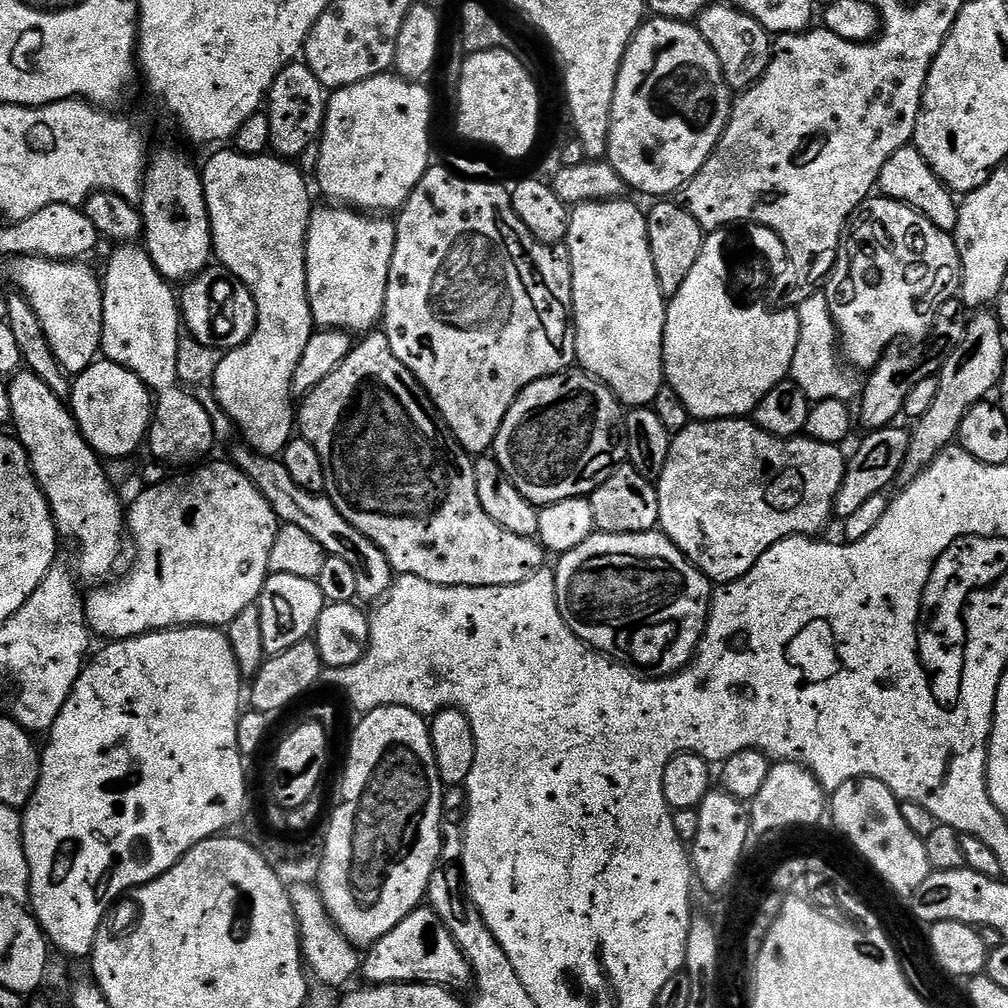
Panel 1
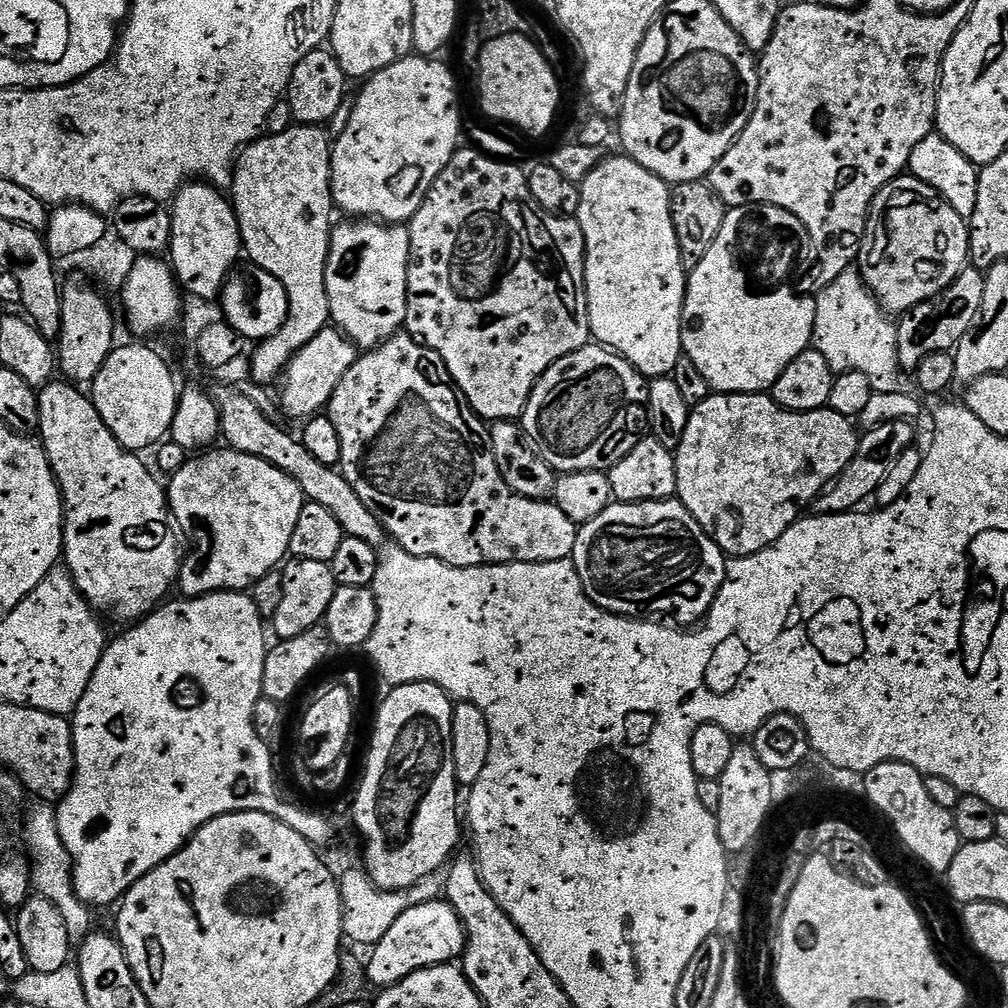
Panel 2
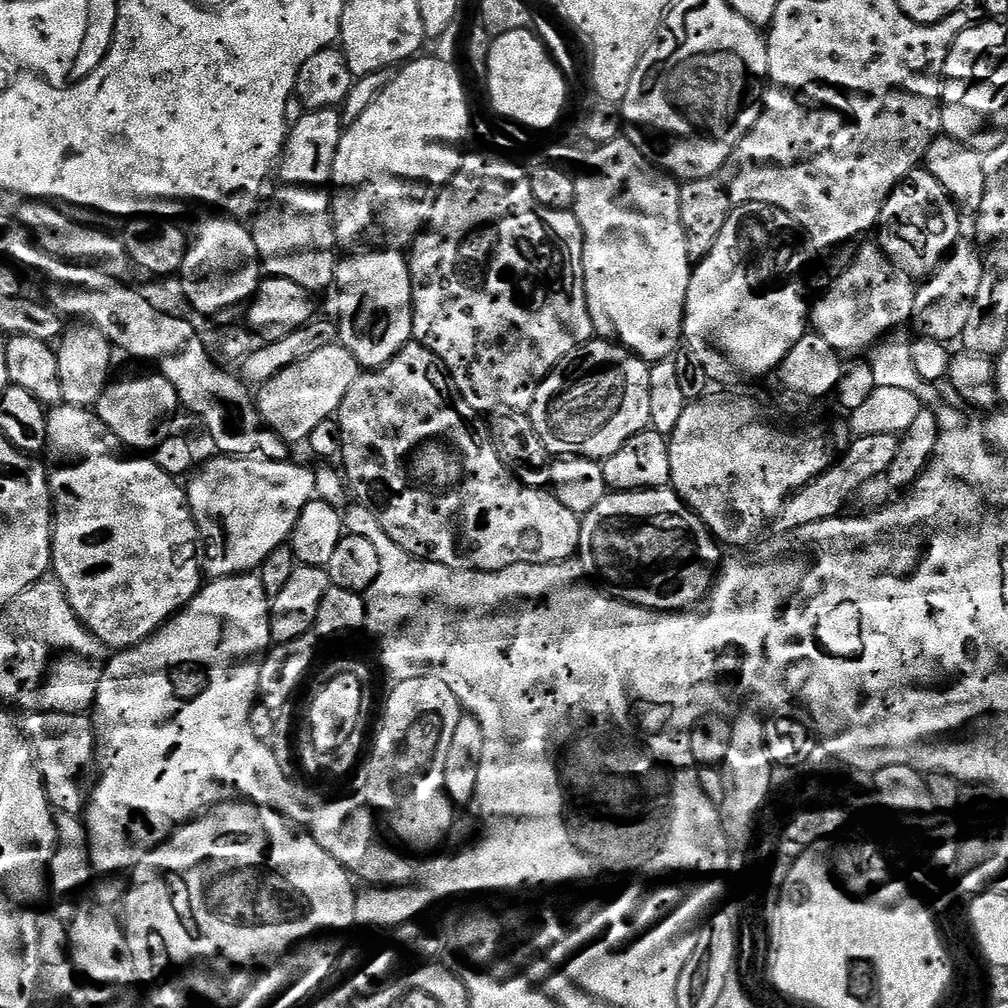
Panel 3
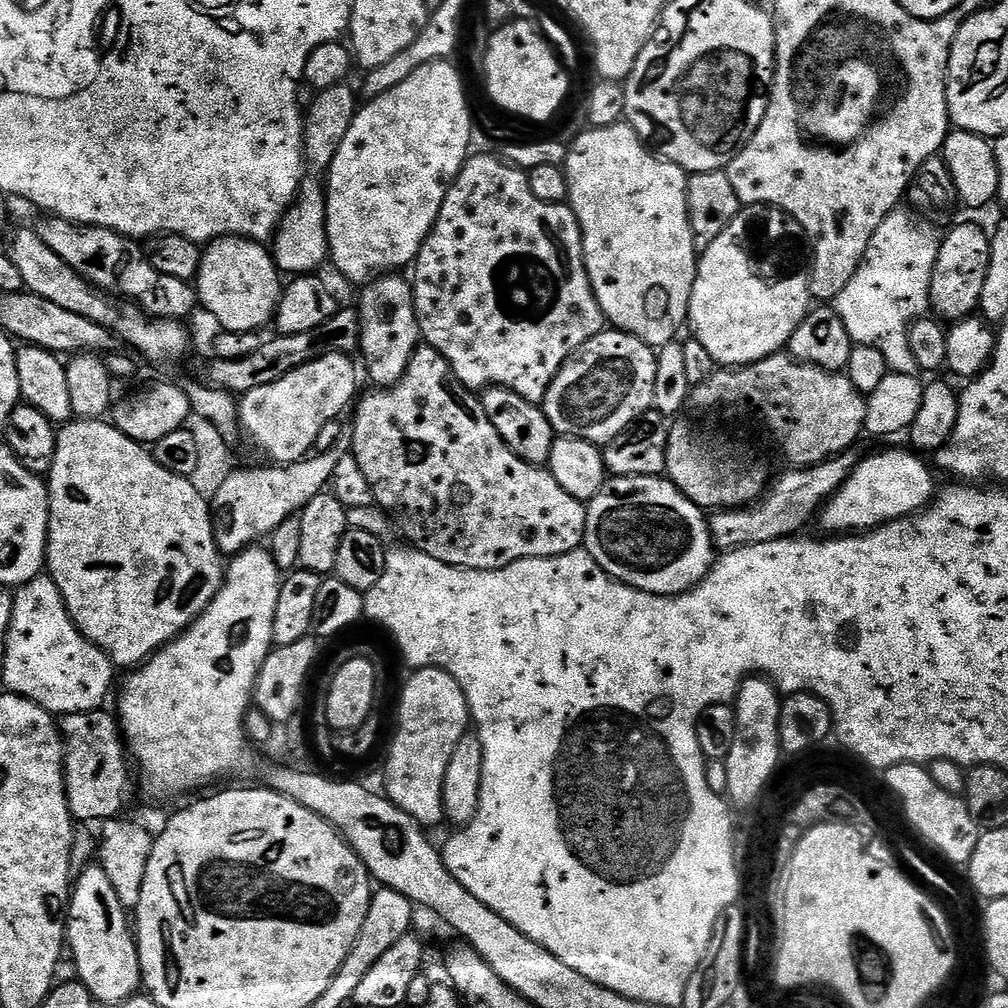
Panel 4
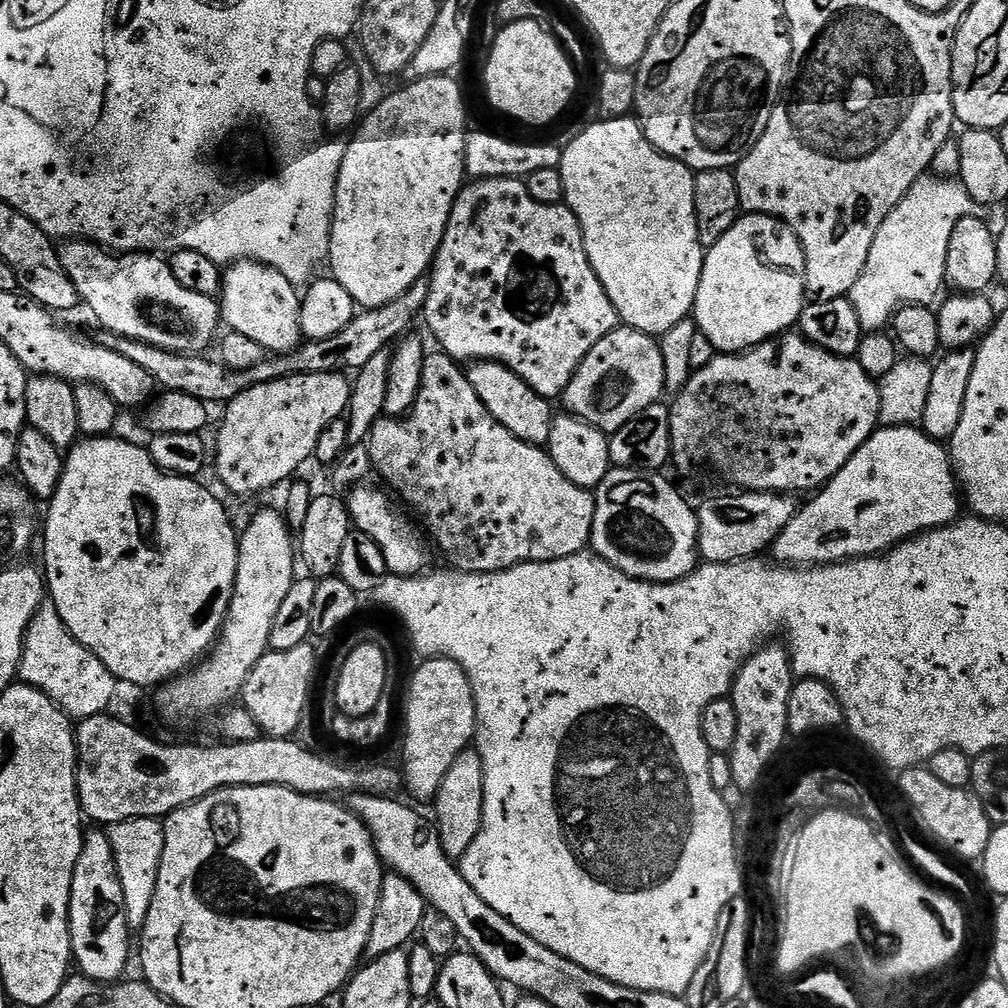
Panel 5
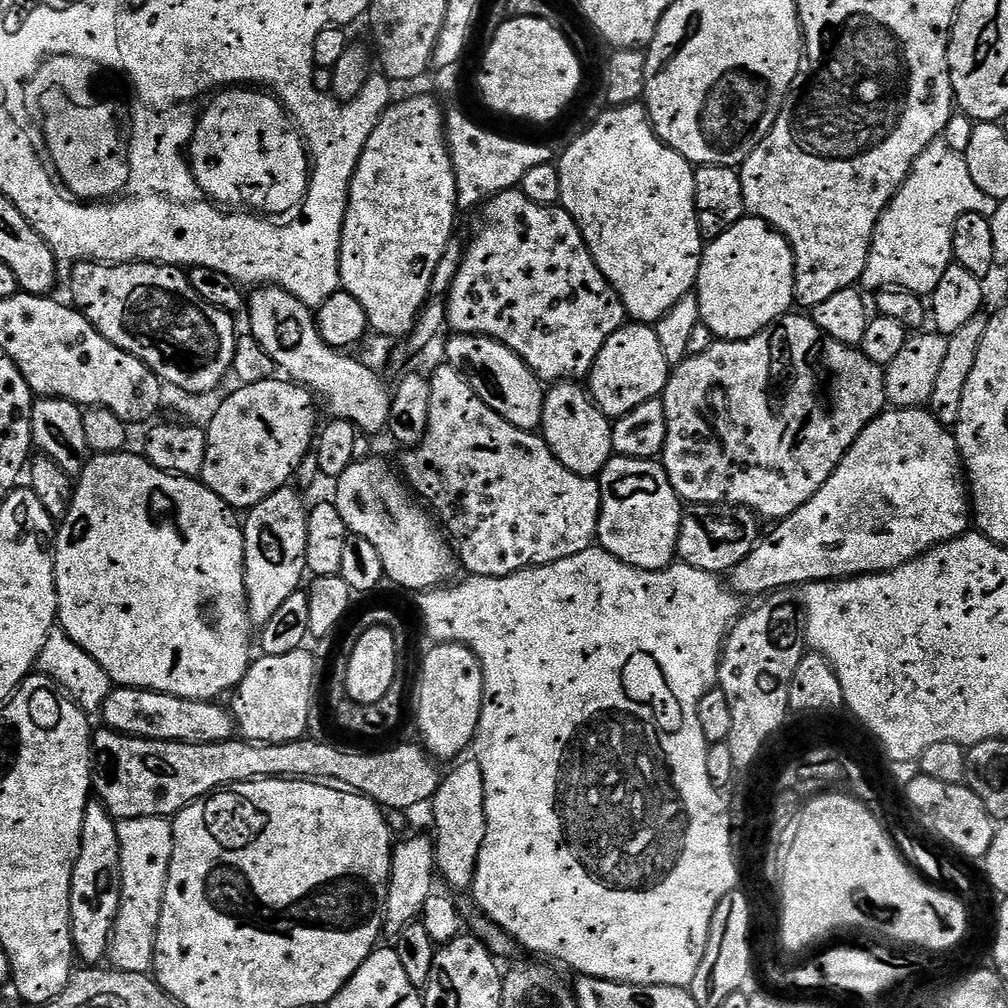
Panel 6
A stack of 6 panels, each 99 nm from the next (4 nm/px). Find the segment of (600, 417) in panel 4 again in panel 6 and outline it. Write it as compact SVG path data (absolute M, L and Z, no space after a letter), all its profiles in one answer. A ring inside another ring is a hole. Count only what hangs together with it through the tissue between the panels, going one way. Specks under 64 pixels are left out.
M628 322L608 339L592 364L590 395L605 416L619 418L642 406L642 402L657 399L663 393L669 375L670 365L666 354L662 354L662 342L658 342L655 327Z

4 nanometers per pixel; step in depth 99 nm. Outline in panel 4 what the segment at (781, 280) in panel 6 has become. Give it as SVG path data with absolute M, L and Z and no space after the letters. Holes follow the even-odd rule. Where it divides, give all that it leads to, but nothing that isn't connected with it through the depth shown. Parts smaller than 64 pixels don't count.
M736 224L732 232L722 230L714 242L699 257L696 265L696 281L690 294L687 323L692 324L692 332L704 352L720 366L747 366L757 364L768 356L777 355L787 345L788 339L798 330L798 326L808 317L812 296L804 296L804 284L792 280L792 284L780 284L780 288L764 288L752 272L748 272L748 256L736 248L736 236L744 232L744 224Z

